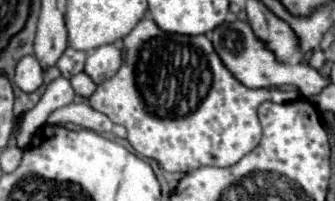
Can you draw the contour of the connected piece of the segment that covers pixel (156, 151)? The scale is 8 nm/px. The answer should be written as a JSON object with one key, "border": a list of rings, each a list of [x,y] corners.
{"border":[[[144,17],[124,37],[124,63],[120,71],[98,85],[88,103],[108,115],[112,123],[124,125],[128,131],[128,143],[144,157],[156,159],[166,171],[188,173],[204,165],[230,167],[250,153],[262,139],[260,121],[256,109],[264,101],[286,103],[300,99],[300,91],[278,89],[250,89],[244,87],[220,61],[210,39],[206,35],[174,35],[162,31],[150,17]]]}

